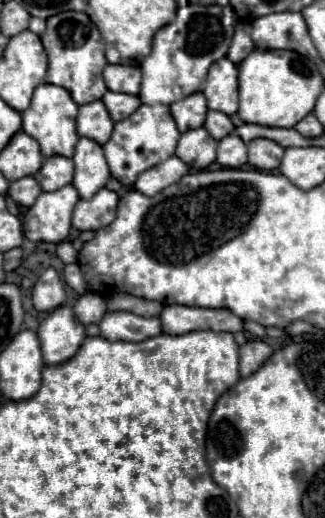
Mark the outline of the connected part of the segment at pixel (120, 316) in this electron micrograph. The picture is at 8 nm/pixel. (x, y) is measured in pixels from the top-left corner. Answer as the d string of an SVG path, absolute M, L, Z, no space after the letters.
M106 311L100 321L100 335L110 341L142 341L160 333L160 317L140 317L128 311Z

